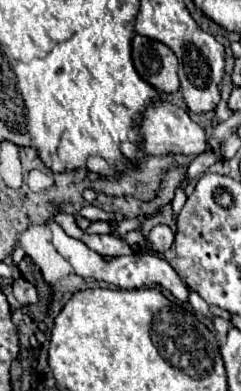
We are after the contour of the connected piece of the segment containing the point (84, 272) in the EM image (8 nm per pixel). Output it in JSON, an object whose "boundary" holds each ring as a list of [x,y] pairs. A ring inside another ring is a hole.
{"boundary":[[[48,220],[46,226],[52,232],[52,244],[54,244],[54,248],[70,262],[70,266],[74,268],[74,272],[78,276],[82,276],[82,278],[94,278],[94,280],[104,280],[104,282],[110,282],[110,284],[114,284],[118,288],[126,288],[126,290],[134,290],[134,288],[144,288],[144,286],[156,284],[156,286],[166,288],[176,300],[188,302],[188,286],[184,286],[184,282],[180,280],[180,276],[176,274],[176,270],[166,260],[160,260],[160,258],[150,256],[150,254],[116,256],[116,258],[106,260],[104,256],[100,256],[94,250],[90,250],[84,242],[80,242],[76,238],[70,238],[54,220]]]}

